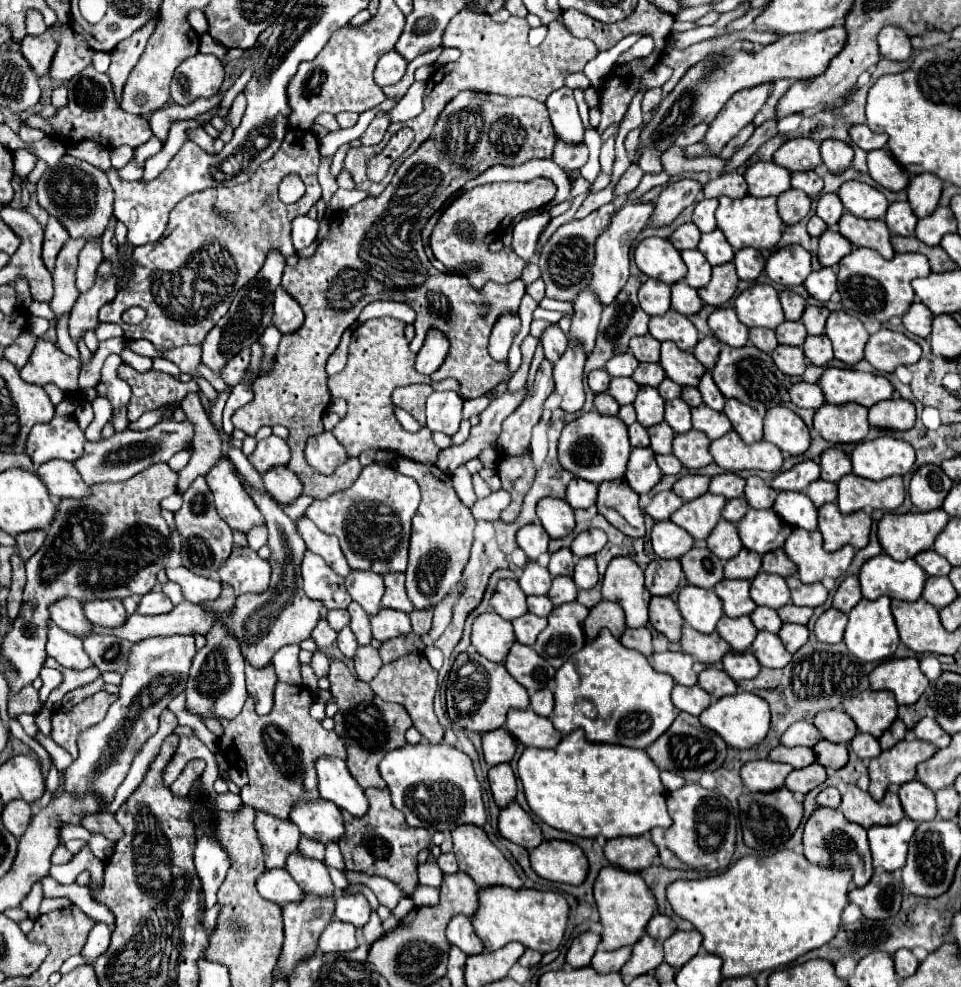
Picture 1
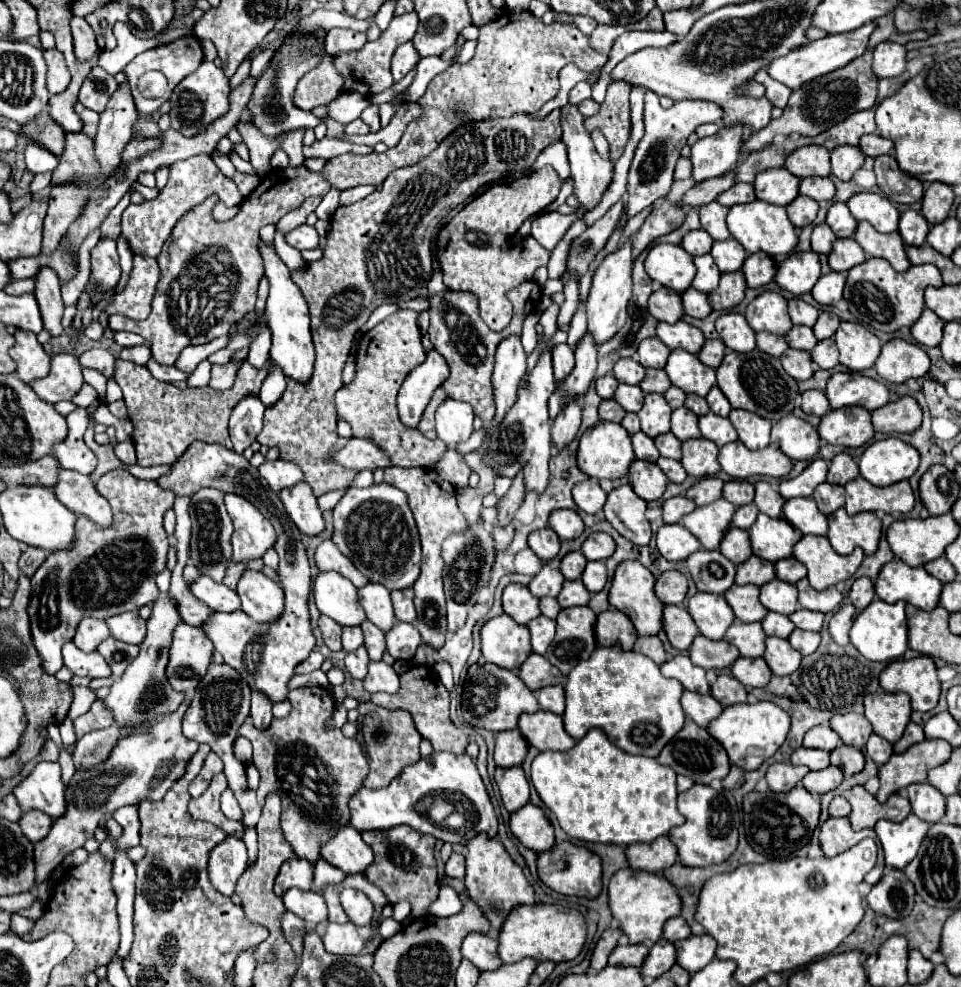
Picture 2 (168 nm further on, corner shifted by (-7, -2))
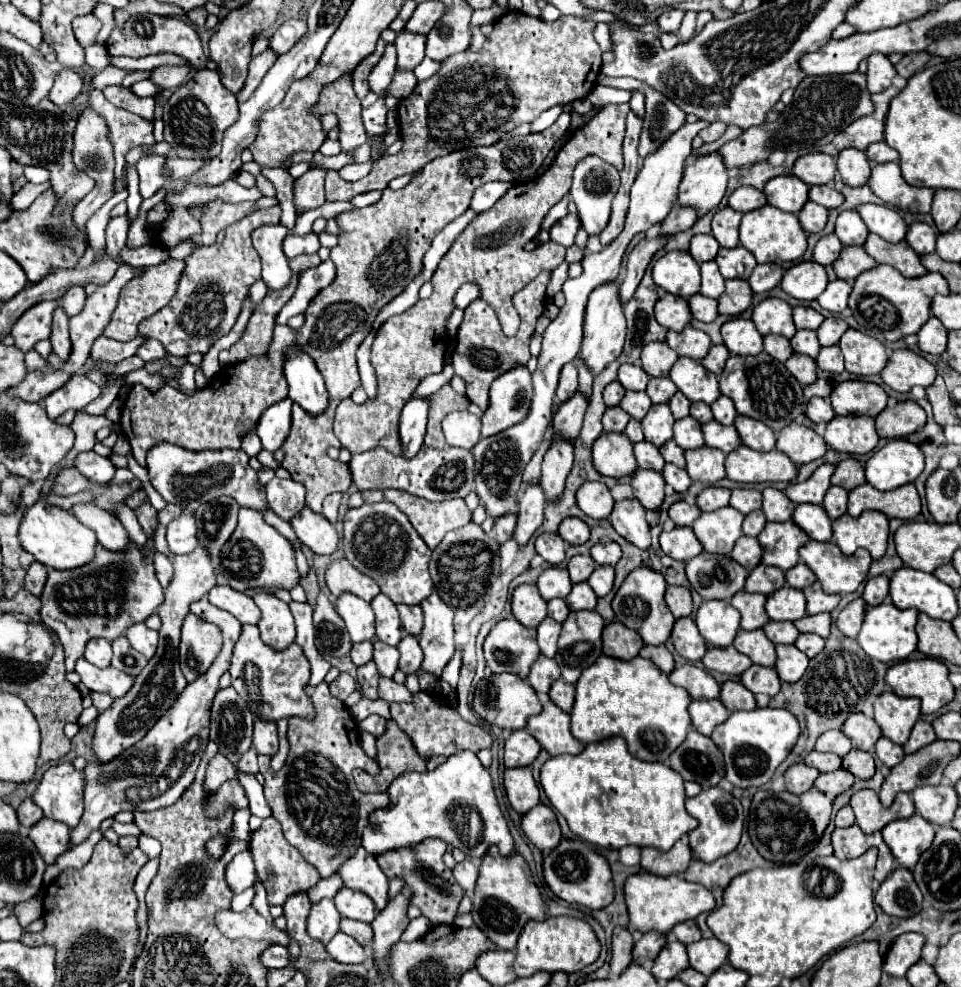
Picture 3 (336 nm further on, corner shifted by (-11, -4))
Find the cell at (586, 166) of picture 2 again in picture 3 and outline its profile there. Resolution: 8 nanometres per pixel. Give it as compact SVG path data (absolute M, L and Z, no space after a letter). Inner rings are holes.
M587 156L577 164L575 174L573 174L571 198L577 204L581 224L587 236L599 236L603 228L607 226L609 214L611 214L611 202L613 202L613 196L617 194L617 188L619 188L619 172L611 168L611 164L599 160L597 156Z

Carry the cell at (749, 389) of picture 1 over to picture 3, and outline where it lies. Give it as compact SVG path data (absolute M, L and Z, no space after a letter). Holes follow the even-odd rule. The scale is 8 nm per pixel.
M765 352L757 356L729 356L725 370L719 376L719 388L721 394L733 400L739 414L761 420L775 432L779 432L805 412L801 384L787 372L785 364L773 360Z

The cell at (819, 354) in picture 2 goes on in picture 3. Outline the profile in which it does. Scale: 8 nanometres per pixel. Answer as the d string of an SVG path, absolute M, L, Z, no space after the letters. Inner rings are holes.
M827 346L827 348L821 348L819 356L817 356L817 366L821 370L827 370L827 372L843 372L843 354L841 354L841 348L839 346Z

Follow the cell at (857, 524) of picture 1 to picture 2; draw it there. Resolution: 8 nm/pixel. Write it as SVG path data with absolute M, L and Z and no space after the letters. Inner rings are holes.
M839 508L835 514L829 514L827 520L827 538L839 554L847 556L857 546L863 548L865 554L873 554L877 550L881 538L881 520L875 512L859 512L855 516L849 516L845 508Z

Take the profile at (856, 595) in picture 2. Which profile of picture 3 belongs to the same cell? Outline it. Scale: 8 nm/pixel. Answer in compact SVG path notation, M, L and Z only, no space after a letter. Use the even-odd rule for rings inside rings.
M881 574L881 576L875 576L875 578L867 580L863 600L869 604L869 608L881 604L887 596L889 596L889 576Z

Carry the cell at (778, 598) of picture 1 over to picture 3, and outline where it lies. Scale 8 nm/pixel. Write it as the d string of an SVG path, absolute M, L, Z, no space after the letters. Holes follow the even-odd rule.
M783 586L779 592L767 596L765 610L767 610L769 618L777 620L777 622L801 620L803 616L807 616L807 612L805 612L805 594L797 588Z

